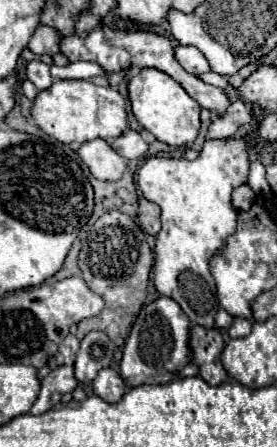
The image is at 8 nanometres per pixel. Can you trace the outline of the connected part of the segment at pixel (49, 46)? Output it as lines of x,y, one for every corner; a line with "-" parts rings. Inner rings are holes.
39,25
35,35
31,37
29,45
31,45
31,51
35,55
55,55
55,53
61,53
59,45
61,45
61,33
55,29
55,27
47,27
47,25

